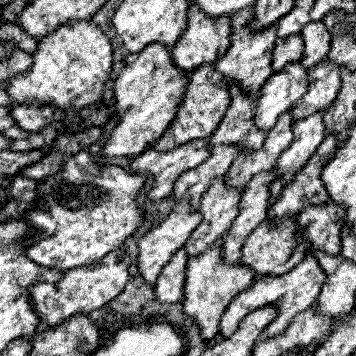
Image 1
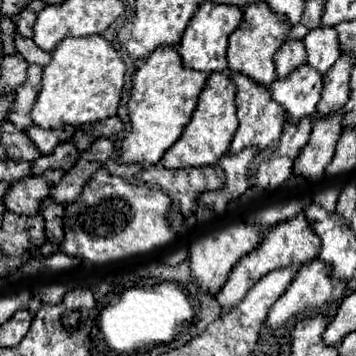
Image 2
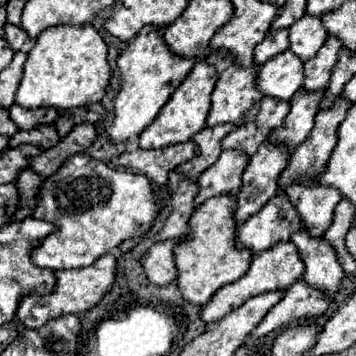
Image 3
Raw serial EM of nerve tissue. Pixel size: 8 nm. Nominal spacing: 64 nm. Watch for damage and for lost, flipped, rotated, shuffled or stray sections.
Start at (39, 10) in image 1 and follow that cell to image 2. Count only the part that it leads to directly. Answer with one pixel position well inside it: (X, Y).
(80, 15)

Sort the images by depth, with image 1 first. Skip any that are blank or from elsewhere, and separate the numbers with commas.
1, 2, 3

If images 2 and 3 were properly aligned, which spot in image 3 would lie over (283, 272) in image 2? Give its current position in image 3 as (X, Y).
(262, 299)

